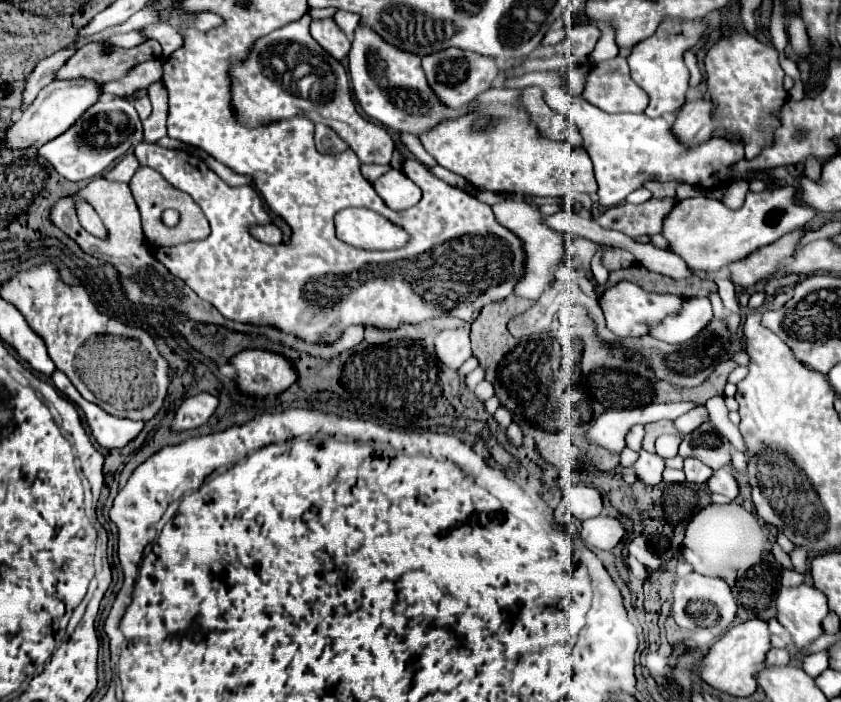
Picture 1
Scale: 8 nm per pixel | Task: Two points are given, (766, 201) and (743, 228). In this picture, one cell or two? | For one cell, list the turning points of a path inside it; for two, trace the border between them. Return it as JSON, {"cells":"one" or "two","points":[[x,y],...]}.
{"cells":"one","points":[[756,221]]}

